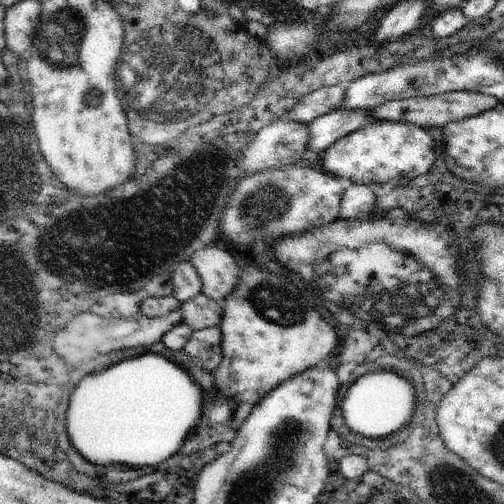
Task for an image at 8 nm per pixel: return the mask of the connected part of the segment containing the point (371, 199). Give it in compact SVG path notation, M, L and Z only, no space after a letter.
M352 183L343 194L339 216L343 219L364 220L377 212L375 202L376 196L370 185Z

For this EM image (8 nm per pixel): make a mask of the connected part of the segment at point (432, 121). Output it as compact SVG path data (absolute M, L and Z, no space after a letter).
M450 91L439 95L430 95L427 97L416 97L411 99L402 99L401 101L390 101L377 109L371 110L380 120L390 122L407 122L415 125L430 125L431 127L445 127L454 121L461 121L483 112L492 110L500 104L498 98L483 95L482 93L473 93L470 91Z

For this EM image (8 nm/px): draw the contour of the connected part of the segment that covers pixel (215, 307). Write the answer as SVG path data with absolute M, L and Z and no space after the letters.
M203 292L179 306L186 323L193 332L218 327L223 317L223 308Z

